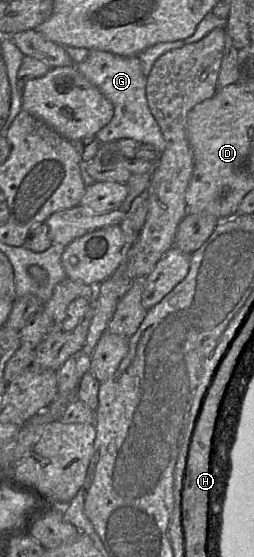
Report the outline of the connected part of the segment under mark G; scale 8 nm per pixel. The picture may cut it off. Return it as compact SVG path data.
M90 50L87 58L76 64L79 72L113 104L114 116L101 128L96 137L101 143L130 138L142 144L152 145L159 153L165 149L161 129L151 113L146 87L148 77L144 75L138 56L119 56L102 50Z

